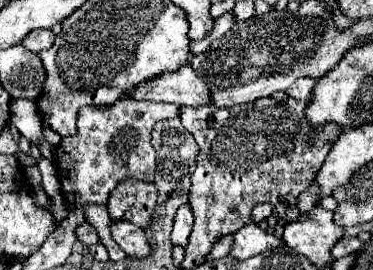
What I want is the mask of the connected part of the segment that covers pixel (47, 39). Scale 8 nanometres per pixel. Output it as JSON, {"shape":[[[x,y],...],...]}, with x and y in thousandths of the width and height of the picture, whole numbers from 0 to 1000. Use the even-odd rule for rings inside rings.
{"shape":[[[118,107],[86,115],[86,122],[59,152],[59,167],[64,167],[75,189],[86,189],[86,196],[107,196],[107,189],[139,174],[139,159],[145,159],[145,122],[139,122],[139,115],[118,115]]]}

